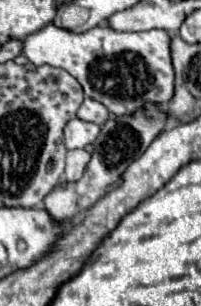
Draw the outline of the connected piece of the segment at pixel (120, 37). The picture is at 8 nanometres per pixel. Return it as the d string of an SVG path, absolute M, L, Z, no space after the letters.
M48 24L22 38L22 44L24 56L32 64L64 68L82 84L88 98L102 102L114 116L130 116L146 104L156 104L162 110L174 96L170 36L166 30L116 32L110 26L96 26L84 34L74 34Z

